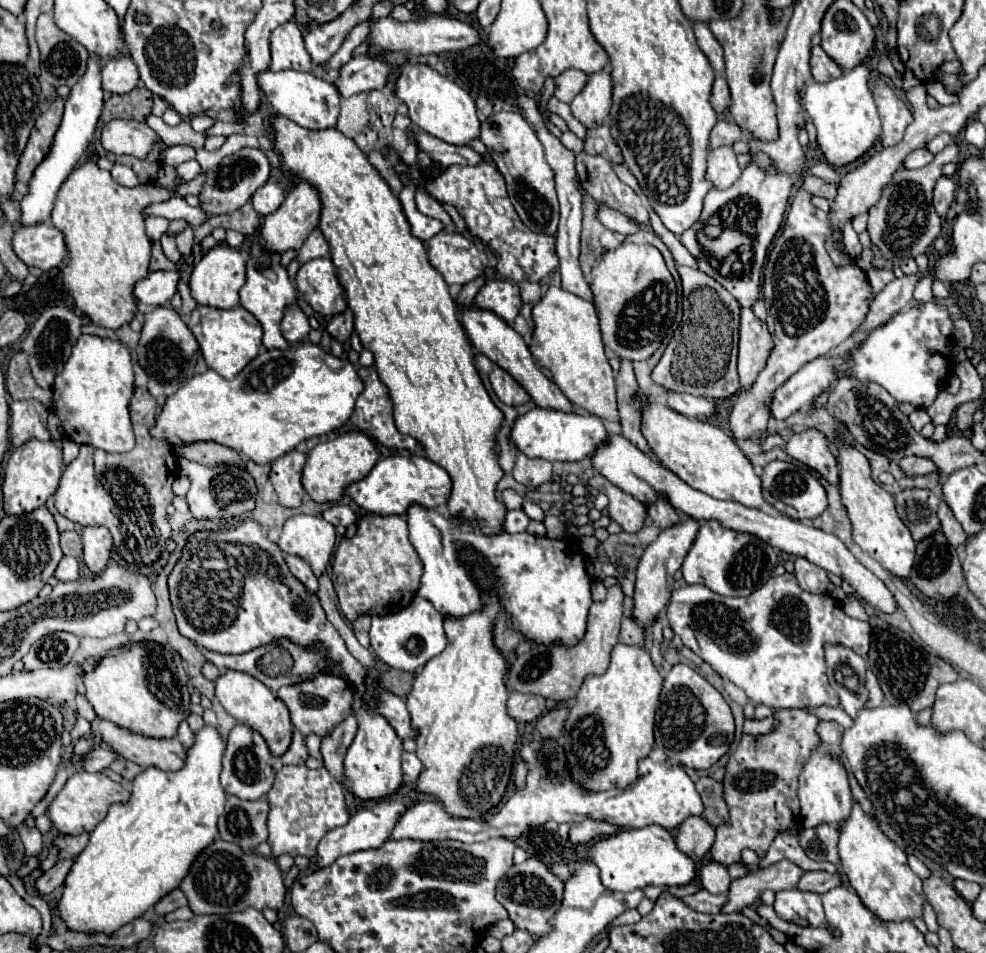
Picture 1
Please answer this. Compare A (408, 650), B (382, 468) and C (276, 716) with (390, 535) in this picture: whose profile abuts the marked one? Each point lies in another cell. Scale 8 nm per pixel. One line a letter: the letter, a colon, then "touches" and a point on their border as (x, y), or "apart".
A: touches (397, 611)
B: touches (387, 515)
C: apart

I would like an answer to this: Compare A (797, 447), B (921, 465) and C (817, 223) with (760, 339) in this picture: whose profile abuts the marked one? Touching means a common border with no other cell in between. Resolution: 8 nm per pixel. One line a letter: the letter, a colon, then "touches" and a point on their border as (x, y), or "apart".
A: apart
B: apart
C: touches (768, 356)

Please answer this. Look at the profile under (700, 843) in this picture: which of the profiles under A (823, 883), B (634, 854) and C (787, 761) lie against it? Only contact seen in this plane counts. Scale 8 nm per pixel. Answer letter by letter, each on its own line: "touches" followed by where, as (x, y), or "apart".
A: apart
B: touches (682, 851)
C: touches (712, 842)

